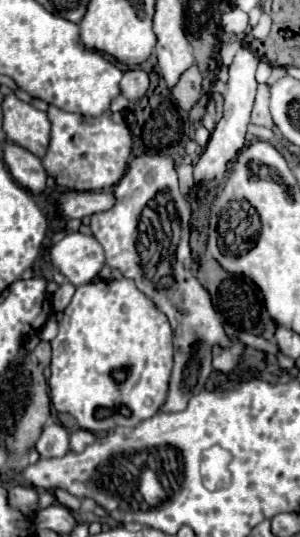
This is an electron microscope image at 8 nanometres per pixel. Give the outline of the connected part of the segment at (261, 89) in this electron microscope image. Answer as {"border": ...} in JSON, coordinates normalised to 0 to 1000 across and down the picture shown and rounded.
{"border":[[[890,156],[857,160],[850,197],[843,197],[843,209],[837,209],[837,231],[910,238],[910,220],[897,212],[897,160]]]}

